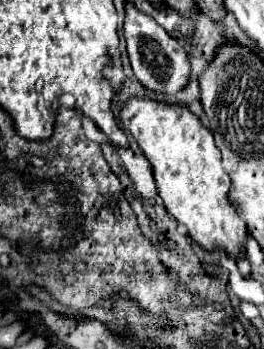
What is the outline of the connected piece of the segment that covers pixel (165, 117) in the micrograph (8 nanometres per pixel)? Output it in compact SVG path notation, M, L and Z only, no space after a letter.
M129 98L121 104L119 114L121 122L123 116L131 116L123 126L149 160L159 198L167 212L187 226L193 242L207 250L223 248L233 258L239 258L245 248L247 226L227 198L231 180L221 166L221 154L209 128L183 104L167 104L147 98Z

